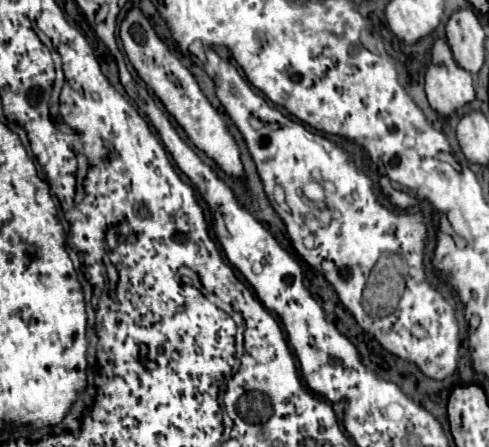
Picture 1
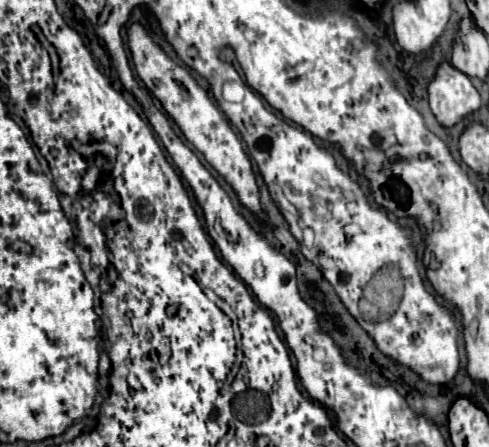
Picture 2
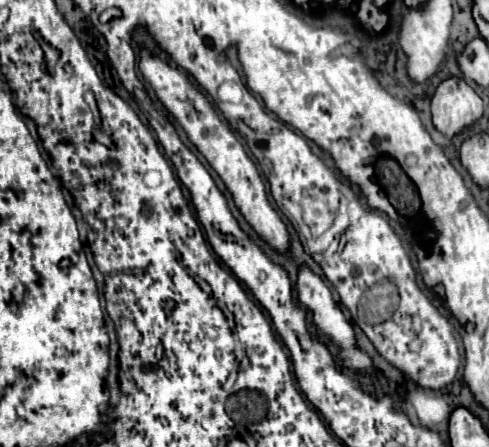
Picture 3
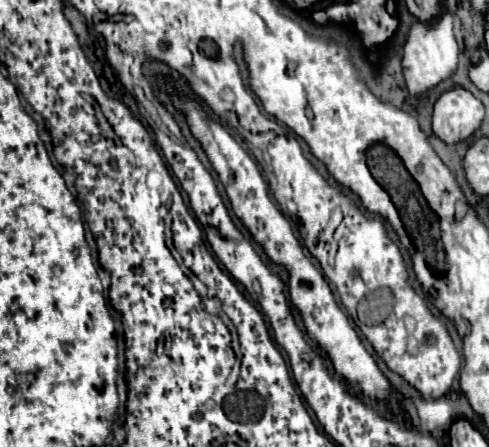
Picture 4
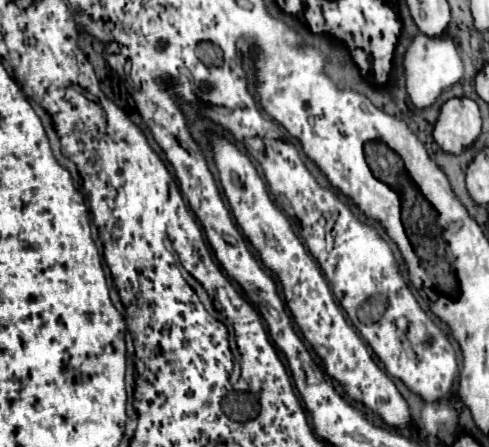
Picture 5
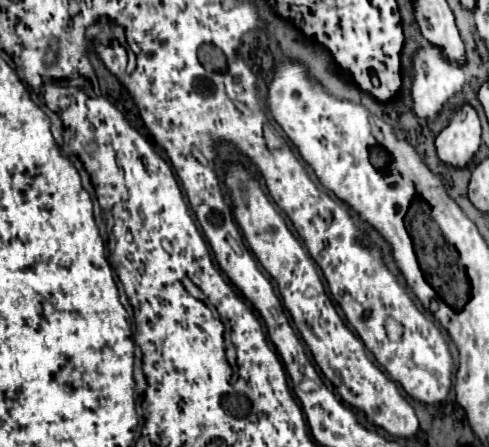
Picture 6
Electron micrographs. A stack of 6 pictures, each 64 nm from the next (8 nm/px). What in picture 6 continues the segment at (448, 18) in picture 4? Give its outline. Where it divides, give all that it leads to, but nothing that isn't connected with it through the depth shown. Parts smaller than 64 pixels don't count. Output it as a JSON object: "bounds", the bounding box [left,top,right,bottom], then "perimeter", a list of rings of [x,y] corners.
{"bounds":[412,46,464,120],"perimeter":[[[426,46],[422,50],[418,50],[414,54],[414,68],[416,68],[416,76],[414,76],[414,86],[412,86],[412,100],[414,100],[414,112],[418,118],[424,120],[434,120],[444,104],[456,96],[458,92],[462,92],[464,88],[464,70],[456,68],[456,64],[448,64],[448,60],[444,60],[440,56],[440,52],[436,52],[436,48]]]}

